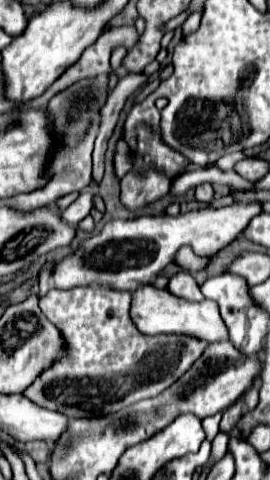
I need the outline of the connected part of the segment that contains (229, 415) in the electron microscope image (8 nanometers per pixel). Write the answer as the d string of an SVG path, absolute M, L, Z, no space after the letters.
M241 396L233 406L229 406L225 412L223 412L223 420L221 420L221 432L231 432L235 428L235 424L239 422L239 416L243 416L243 402L245 398Z

